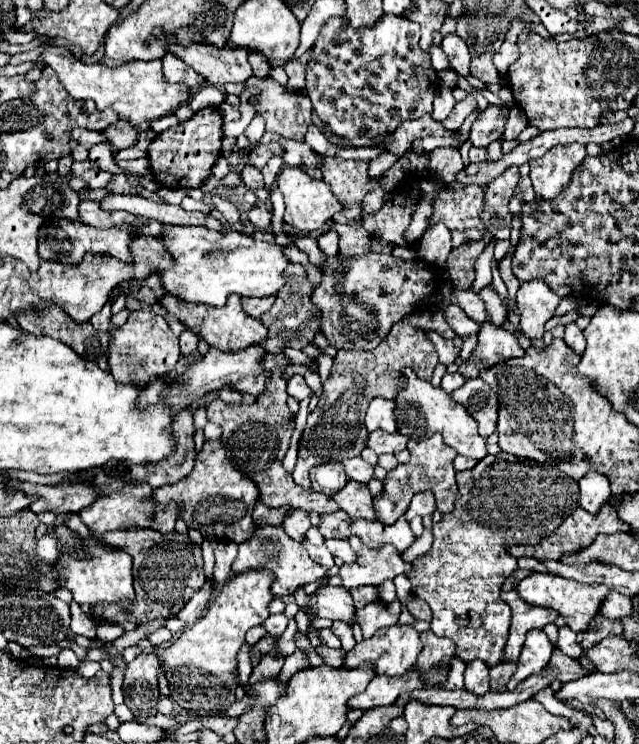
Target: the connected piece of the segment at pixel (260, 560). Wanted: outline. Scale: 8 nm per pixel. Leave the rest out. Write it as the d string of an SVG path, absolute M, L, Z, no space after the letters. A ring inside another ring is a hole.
M267 525L267 527L261 527L257 529L257 533L239 545L239 555L233 563L233 573L245 573L245 571L261 571L261 569L267 569L275 575L275 581L273 581L273 595L275 597L285 597L285 595L291 595L299 585L307 585L307 583L315 583L317 579L321 579L327 571L327 567L323 565L317 565L305 551L303 543L291 539L283 527L273 527L273 525Z

